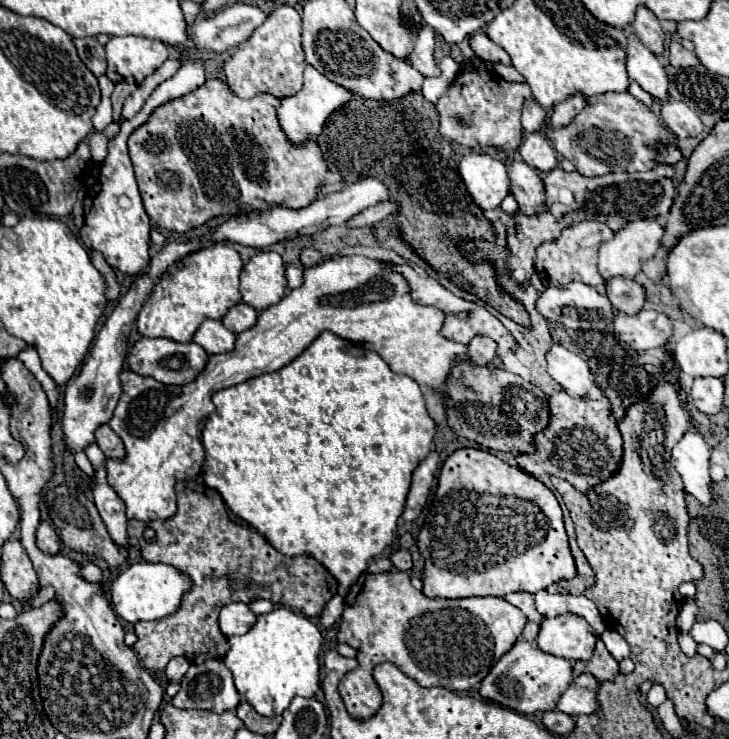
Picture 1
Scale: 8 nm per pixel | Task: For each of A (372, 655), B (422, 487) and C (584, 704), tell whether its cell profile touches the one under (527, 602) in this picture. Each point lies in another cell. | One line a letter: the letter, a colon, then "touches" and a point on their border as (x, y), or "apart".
A: touches (516, 608)
B: apart
C: apart

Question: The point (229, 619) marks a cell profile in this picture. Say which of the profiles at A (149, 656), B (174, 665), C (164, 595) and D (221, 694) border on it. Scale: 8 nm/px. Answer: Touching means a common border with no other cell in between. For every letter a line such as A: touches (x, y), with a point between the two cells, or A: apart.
A: touches (219, 614)
B: apart
C: apart
D: apart

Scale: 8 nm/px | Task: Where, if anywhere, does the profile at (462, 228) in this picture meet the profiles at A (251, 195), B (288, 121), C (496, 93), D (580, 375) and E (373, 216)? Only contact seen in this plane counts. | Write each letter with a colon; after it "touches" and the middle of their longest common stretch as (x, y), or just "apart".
A: touches (326, 164)
B: touches (330, 114)
C: touches (439, 124)
D: touches (547, 370)
E: touches (367, 225)

